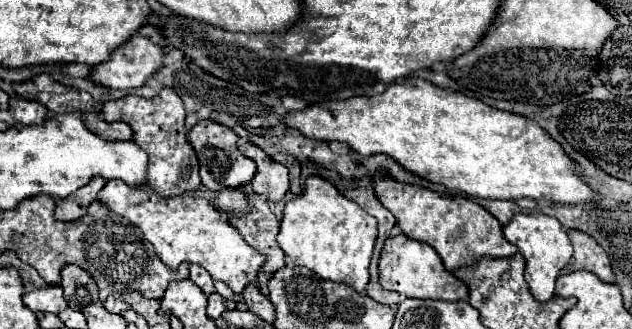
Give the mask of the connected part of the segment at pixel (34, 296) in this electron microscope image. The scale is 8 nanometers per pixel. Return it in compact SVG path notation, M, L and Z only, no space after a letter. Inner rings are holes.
M47 285L43 289L29 291L23 295L23 303L33 311L45 311L45 313L59 313L67 307L63 289L59 285Z

